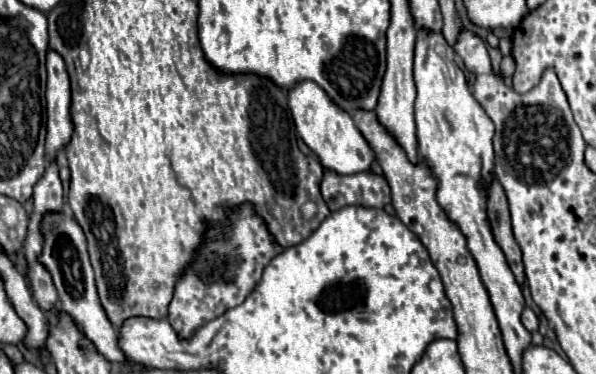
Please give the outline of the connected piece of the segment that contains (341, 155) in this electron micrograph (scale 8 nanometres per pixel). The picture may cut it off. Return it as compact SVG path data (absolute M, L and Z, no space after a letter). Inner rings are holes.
M298 81L288 91L288 107L296 125L296 131L304 139L304 143L318 155L320 163L326 169L332 169L340 175L352 175L360 171L370 171L370 165L374 161L374 151L362 139L362 133L356 129L352 117L338 107L330 95L316 85L314 81Z

